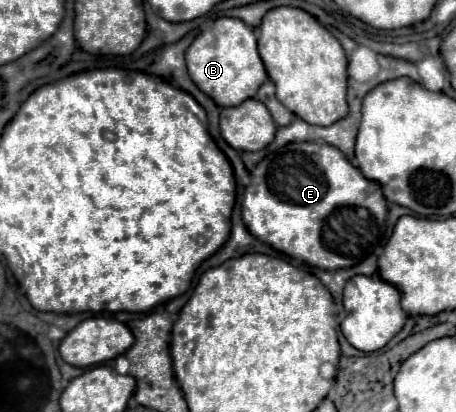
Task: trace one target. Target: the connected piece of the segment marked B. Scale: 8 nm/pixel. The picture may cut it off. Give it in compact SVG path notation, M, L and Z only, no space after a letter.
M220 17L214 21L212 29L200 33L186 49L186 65L190 79L198 85L198 89L212 97L220 107L234 107L252 99L258 87L268 79L264 63L258 55L252 27L234 17Z

